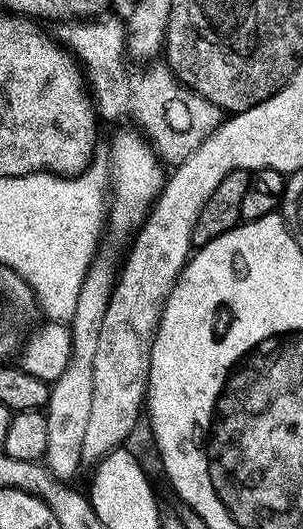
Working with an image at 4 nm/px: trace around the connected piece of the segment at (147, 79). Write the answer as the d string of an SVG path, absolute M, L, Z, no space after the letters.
M93 17L88 21L62 22L55 38L77 60L91 92L94 108L102 120L130 119L132 126L165 165L187 161L223 121L219 105L184 87L164 62L150 62L140 71L129 67L125 46L126 24L117 19Z

